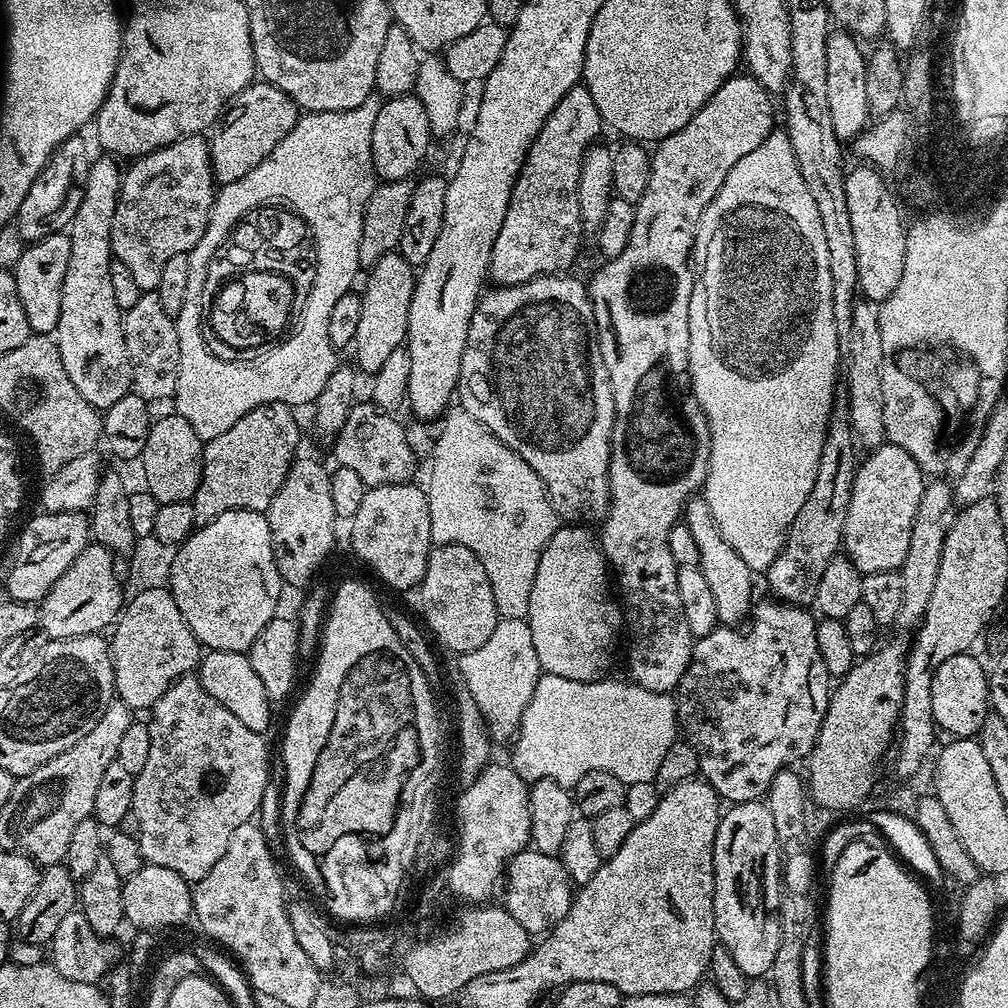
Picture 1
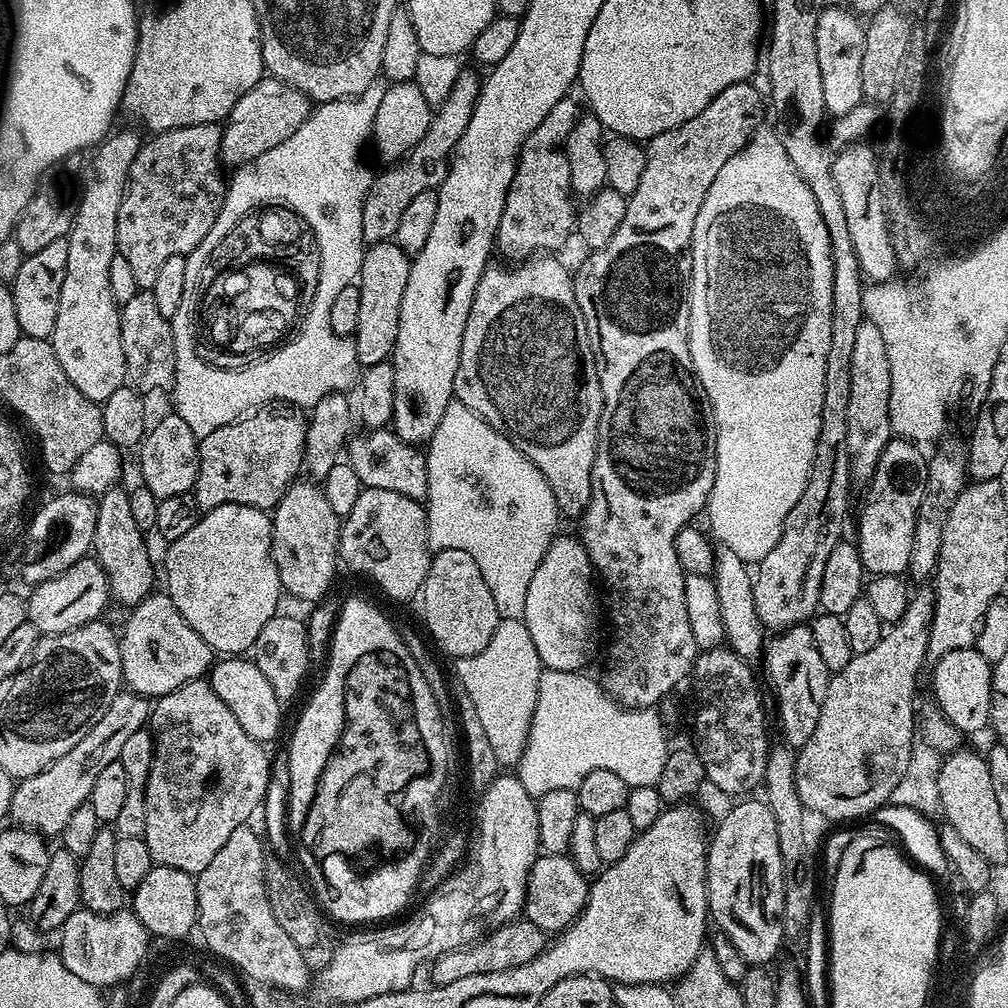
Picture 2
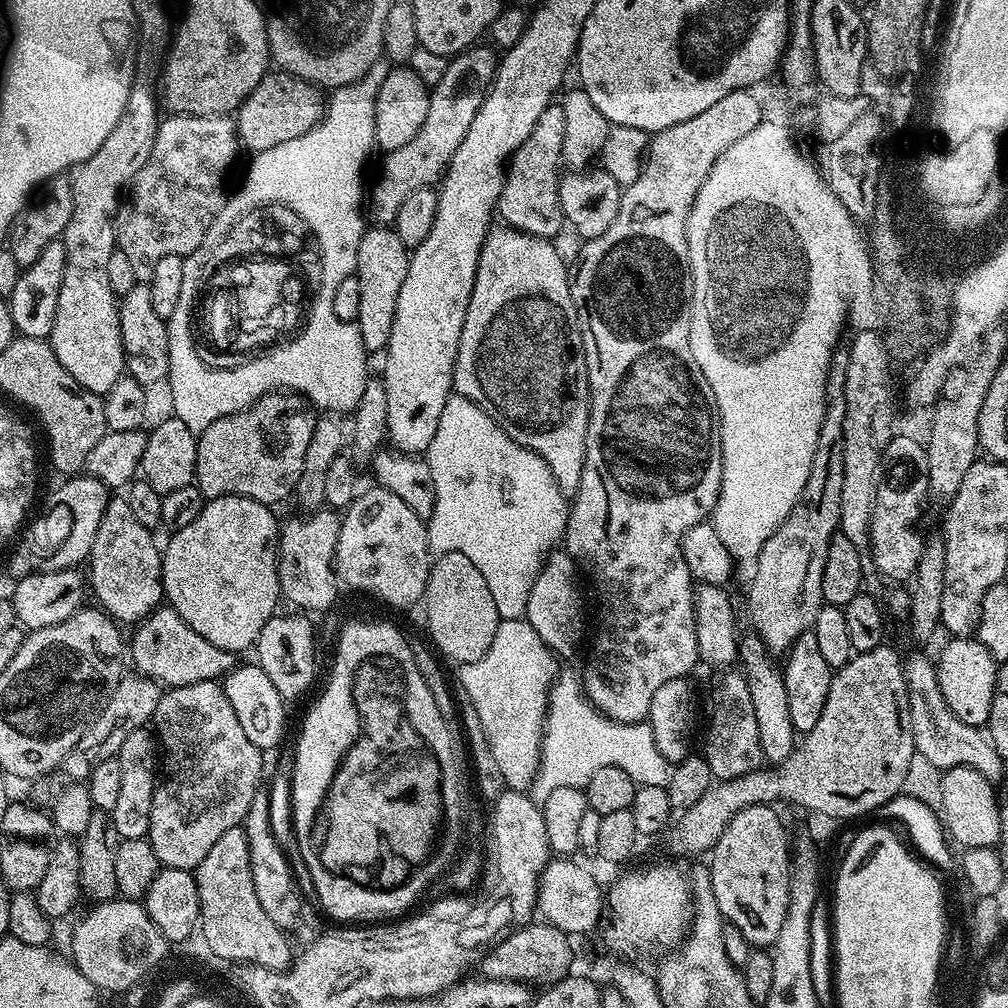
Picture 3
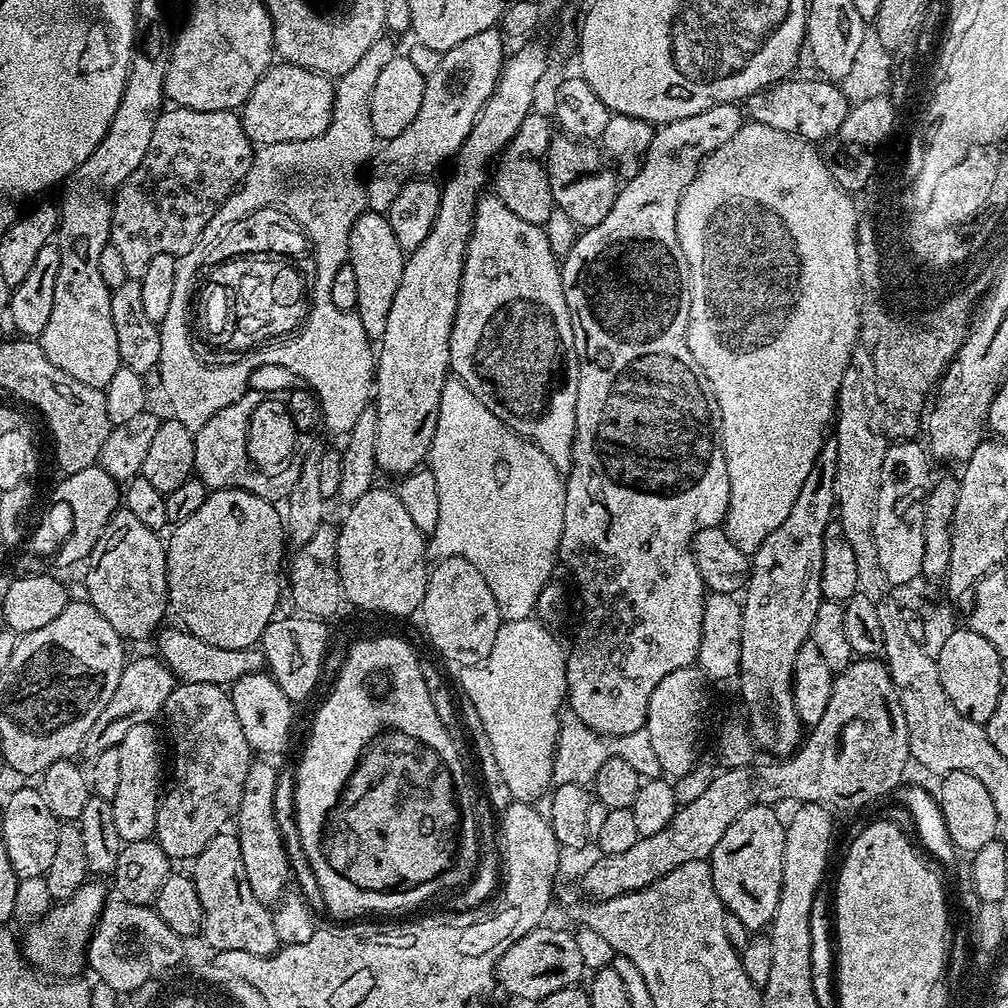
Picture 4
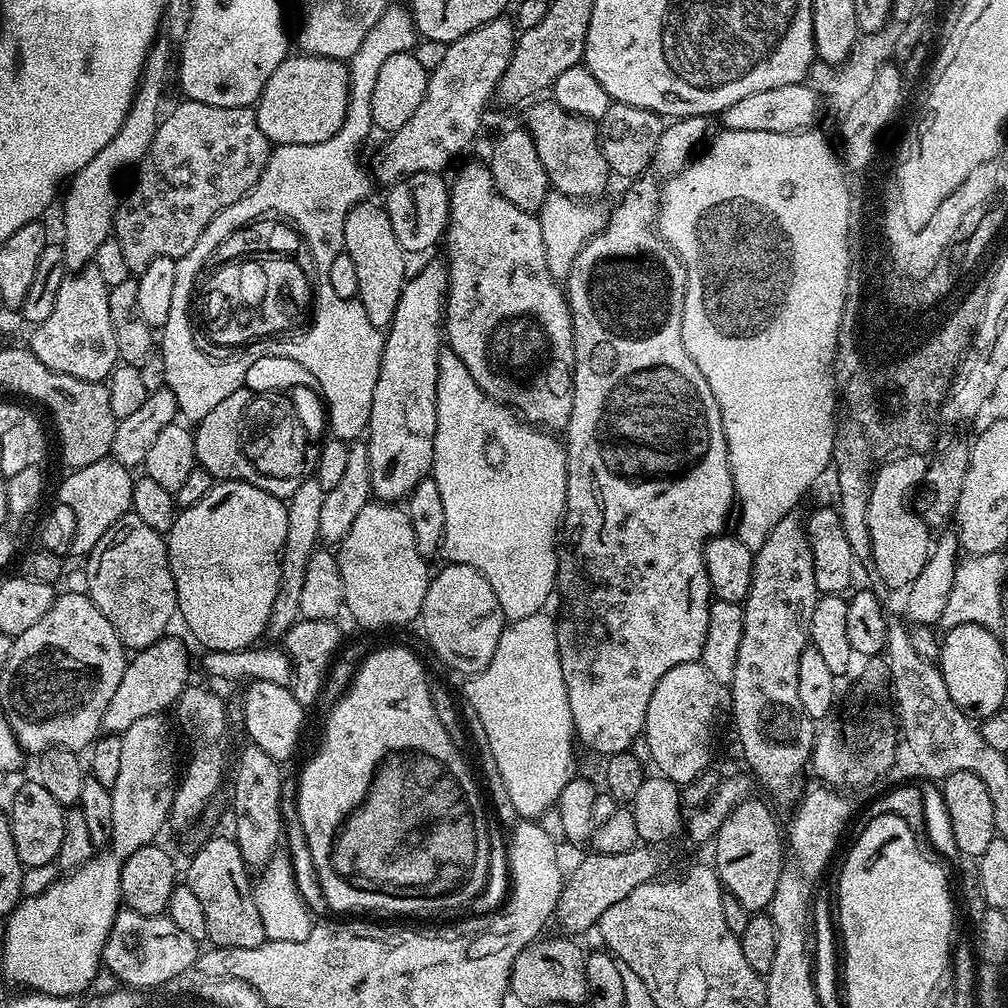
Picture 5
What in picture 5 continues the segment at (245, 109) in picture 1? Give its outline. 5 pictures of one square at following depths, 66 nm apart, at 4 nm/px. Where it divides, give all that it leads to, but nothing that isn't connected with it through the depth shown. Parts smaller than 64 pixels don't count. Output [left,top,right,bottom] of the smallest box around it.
[254,54,348,145]

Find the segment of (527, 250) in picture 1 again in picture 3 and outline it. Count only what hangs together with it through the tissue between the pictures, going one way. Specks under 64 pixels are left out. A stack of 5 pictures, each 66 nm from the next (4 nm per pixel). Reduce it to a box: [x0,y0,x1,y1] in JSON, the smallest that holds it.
[498,103,565,238]

